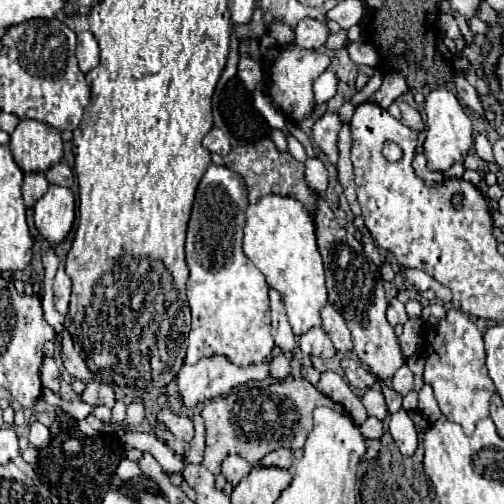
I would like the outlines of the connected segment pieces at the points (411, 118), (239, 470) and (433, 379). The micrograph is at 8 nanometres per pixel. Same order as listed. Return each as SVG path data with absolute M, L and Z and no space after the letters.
M394 101L394 103L388 107L388 113L394 115L400 123L404 123L406 127L410 127L410 129L414 129L414 131L418 131L418 133L422 133L422 131L426 129L424 123L422 123L420 113L418 113L414 107L410 107L406 101Z
M228 455L226 463L222 463L222 475L226 477L228 483L232 483L234 487L252 471L250 463L246 463L242 457L238 455Z
M450 309L446 317L426 333L424 345L426 365L424 365L424 383L434 389L434 397L438 401L440 411L464 427L468 435L474 433L476 423L488 417L490 399L494 395L494 383L488 377L484 359L484 341L480 329L458 309Z

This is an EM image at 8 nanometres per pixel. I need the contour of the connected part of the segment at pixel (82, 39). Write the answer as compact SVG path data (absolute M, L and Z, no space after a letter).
M90 31L78 33L78 47L76 47L76 57L78 57L78 65L82 73L88 73L90 69L94 69L98 65L98 43L94 39L94 35Z

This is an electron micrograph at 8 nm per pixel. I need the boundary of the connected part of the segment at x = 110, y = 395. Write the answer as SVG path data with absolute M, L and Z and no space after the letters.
M90 381L86 383L86 389L80 395L80 401L96 407L96 405L106 405L106 407L114 407L114 391L98 381Z

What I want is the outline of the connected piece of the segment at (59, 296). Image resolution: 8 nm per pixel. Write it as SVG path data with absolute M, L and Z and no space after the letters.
M60 265L58 273L56 273L56 279L54 279L54 299L56 299L56 309L62 315L66 315L66 311L68 311L70 289L72 289L72 279L66 275L64 267Z

